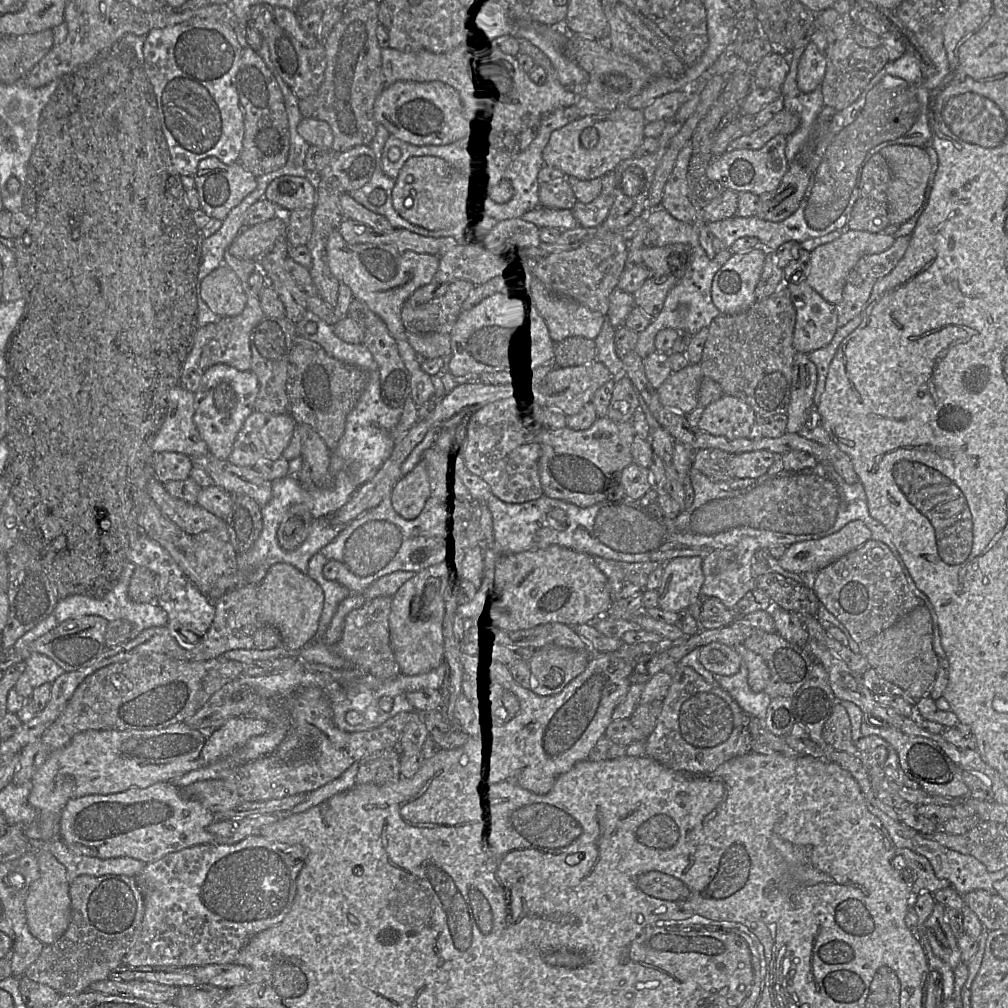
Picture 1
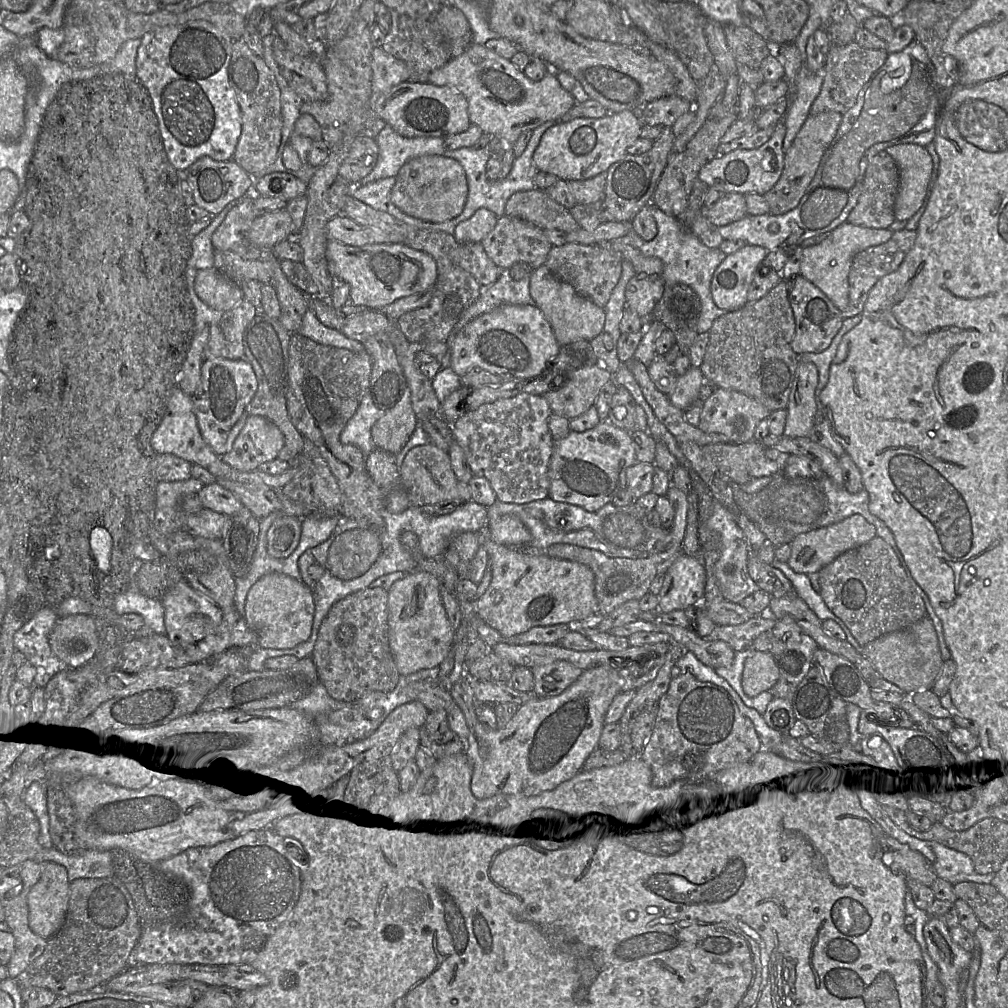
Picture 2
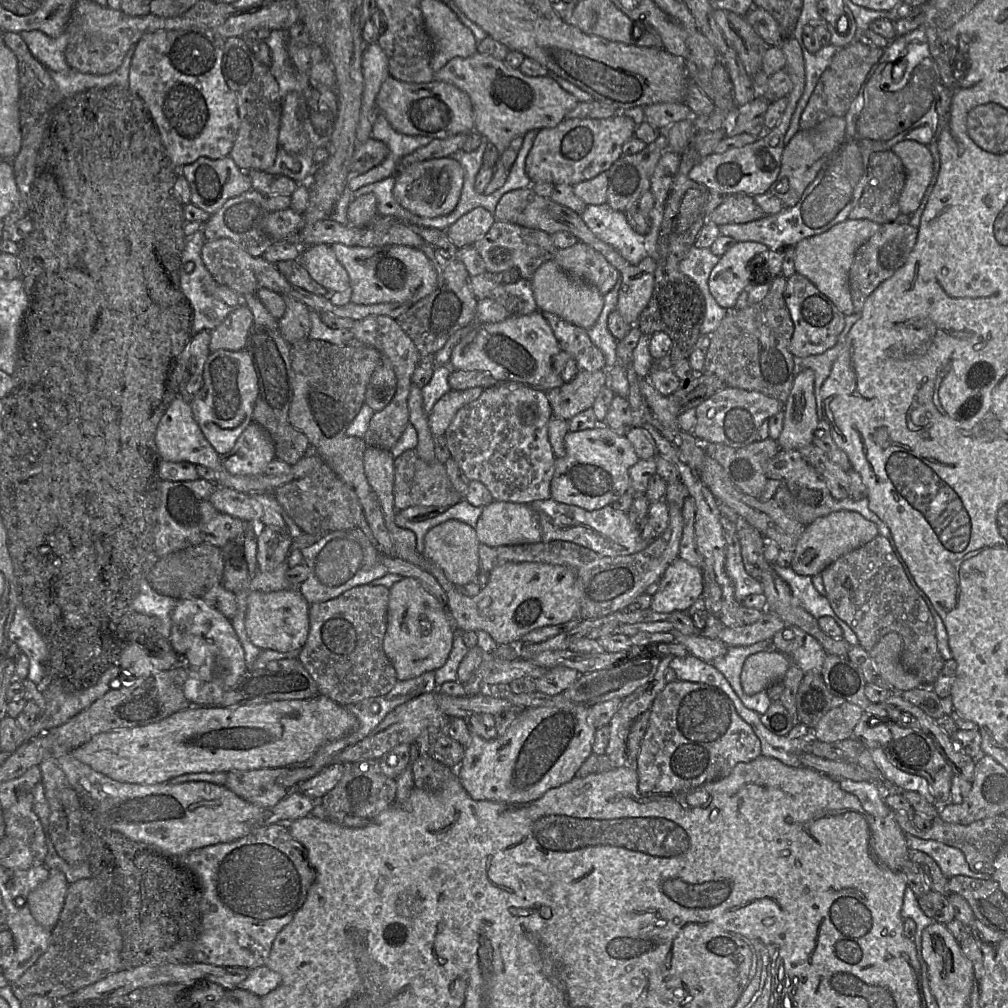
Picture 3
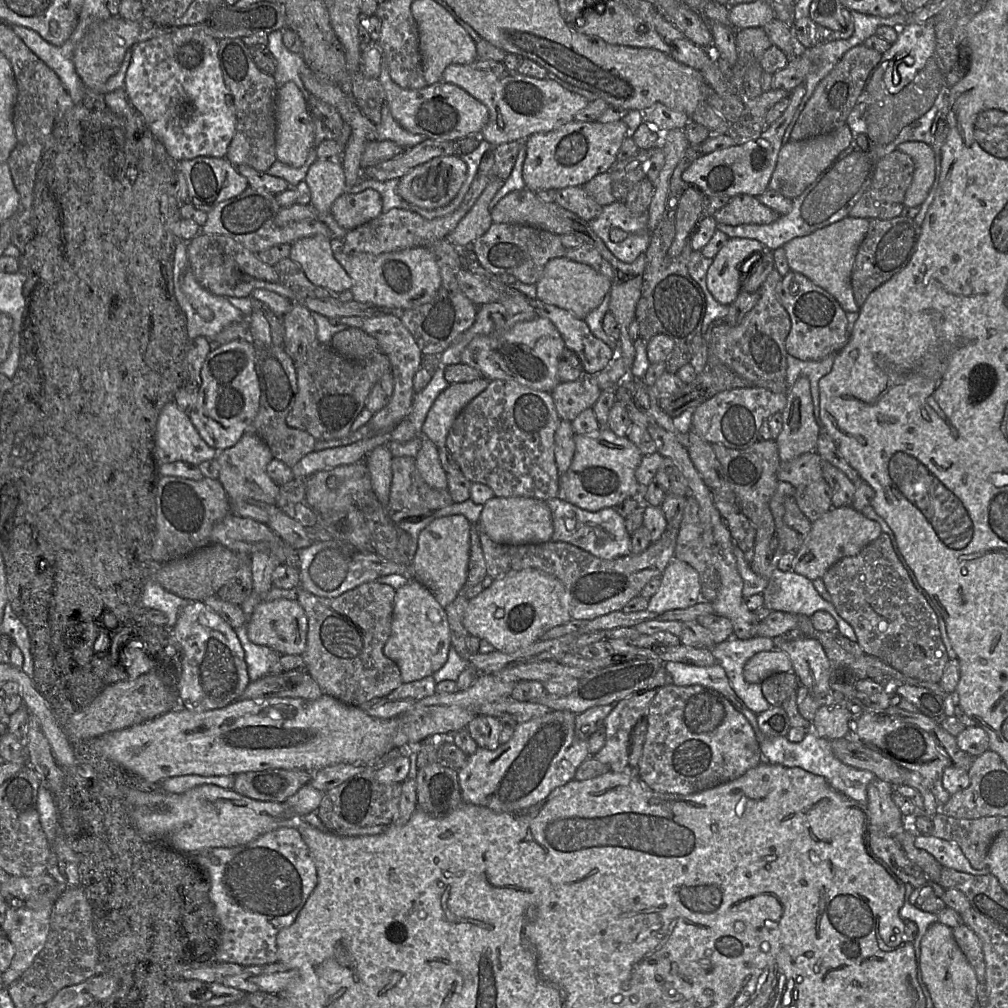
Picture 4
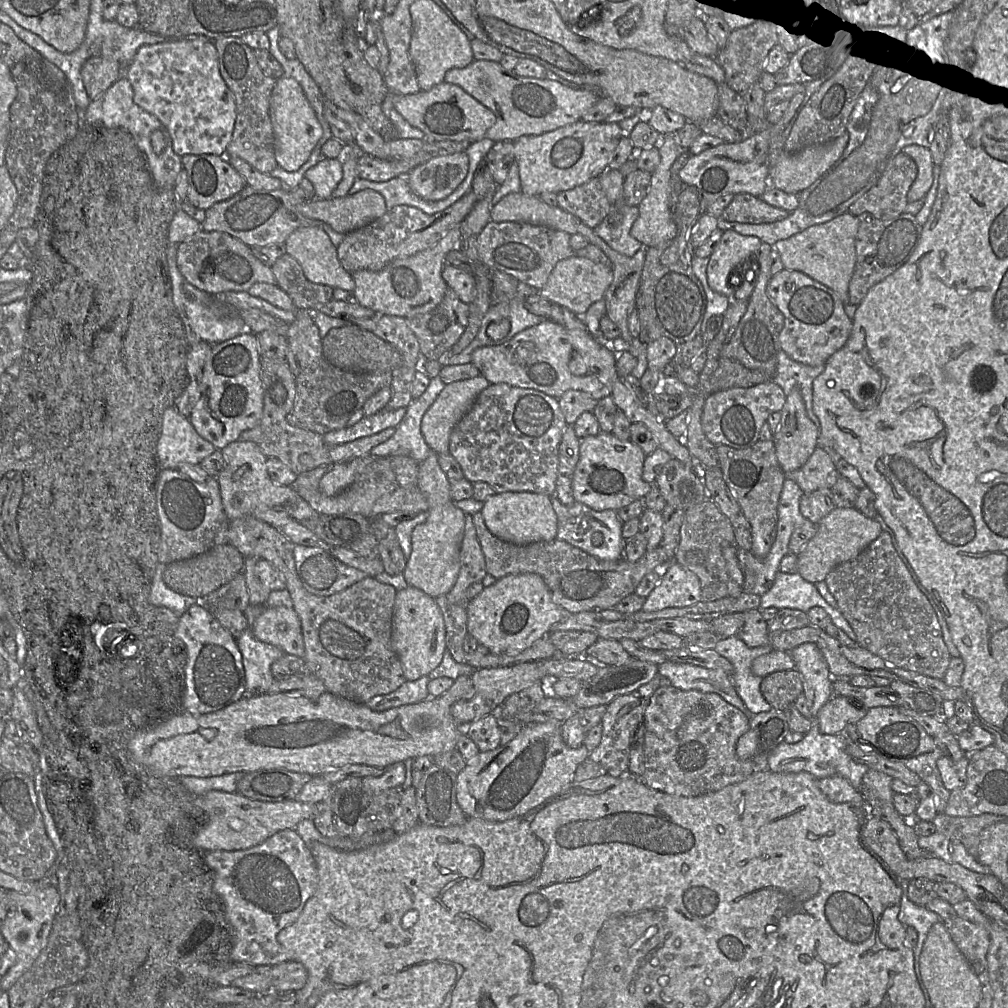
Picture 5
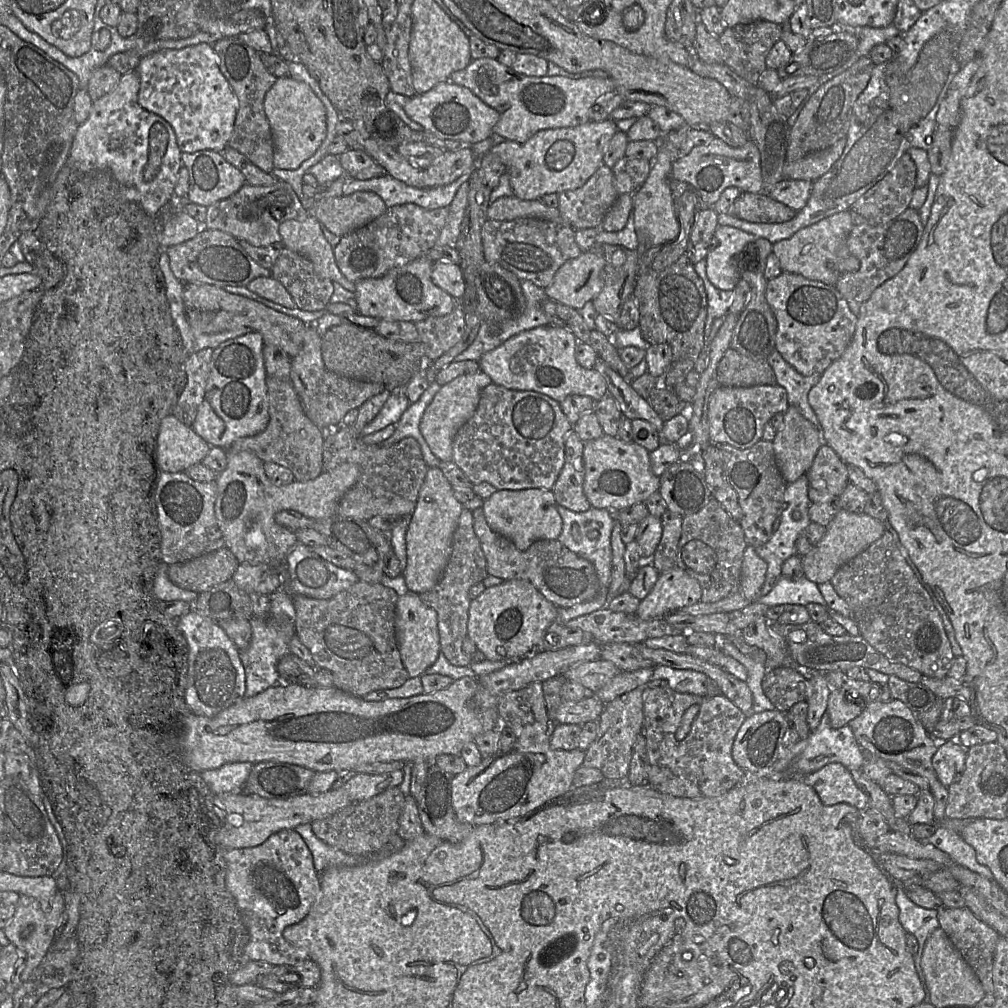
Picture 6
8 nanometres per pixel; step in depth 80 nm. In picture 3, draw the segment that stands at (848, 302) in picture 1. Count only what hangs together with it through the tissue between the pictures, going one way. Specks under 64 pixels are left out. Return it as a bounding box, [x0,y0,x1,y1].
[849,222,918,313]

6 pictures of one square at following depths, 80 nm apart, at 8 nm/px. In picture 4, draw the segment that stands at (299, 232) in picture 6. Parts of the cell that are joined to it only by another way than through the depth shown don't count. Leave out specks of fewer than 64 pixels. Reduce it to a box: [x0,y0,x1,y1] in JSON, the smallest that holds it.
[290,235,352,294]

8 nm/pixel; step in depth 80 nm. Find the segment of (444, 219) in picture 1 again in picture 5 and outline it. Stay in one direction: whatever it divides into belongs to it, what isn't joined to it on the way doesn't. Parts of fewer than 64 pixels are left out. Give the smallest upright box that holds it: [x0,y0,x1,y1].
[406,152,468,201]

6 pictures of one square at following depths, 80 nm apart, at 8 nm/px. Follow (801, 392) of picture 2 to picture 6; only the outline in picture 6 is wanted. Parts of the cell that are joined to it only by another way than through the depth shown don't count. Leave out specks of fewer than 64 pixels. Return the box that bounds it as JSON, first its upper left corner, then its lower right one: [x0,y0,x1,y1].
[773,406,823,484]

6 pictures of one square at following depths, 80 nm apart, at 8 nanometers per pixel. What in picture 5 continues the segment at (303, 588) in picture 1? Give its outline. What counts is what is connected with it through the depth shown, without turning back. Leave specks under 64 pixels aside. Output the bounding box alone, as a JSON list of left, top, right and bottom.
[253,608,305,656]

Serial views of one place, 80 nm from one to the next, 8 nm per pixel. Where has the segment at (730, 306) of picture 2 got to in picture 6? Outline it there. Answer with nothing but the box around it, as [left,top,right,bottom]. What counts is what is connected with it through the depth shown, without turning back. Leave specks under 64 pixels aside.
[706,225,759,290]

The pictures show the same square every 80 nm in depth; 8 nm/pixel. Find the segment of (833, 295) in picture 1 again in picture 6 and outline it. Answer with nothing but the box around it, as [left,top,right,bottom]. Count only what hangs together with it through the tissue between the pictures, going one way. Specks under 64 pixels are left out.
[772,212,860,286]

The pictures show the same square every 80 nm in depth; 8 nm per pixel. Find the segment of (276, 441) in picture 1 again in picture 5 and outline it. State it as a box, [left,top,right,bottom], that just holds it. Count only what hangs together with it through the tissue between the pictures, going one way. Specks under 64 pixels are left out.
[216,441,299,520]

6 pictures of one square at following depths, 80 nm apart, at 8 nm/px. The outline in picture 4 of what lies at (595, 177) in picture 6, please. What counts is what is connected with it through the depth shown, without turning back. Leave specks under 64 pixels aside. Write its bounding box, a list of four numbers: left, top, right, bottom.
[555,186,602,222]

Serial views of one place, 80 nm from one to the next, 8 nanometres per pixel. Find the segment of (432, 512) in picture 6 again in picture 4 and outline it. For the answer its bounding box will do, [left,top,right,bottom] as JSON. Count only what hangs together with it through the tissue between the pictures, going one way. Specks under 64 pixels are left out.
[409,437,471,610]

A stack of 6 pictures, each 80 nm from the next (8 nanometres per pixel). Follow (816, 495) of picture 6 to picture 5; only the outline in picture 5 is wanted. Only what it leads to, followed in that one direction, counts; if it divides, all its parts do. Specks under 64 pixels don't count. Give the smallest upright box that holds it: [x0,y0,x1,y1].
[784,445,840,494]

